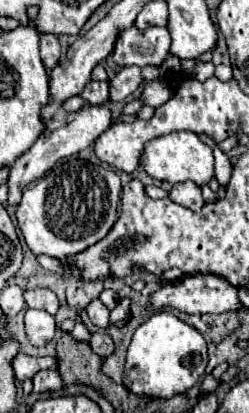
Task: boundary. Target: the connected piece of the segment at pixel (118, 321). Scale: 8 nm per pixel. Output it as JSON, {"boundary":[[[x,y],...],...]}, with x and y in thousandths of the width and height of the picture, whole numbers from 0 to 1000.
{"boundary":[[[510,719],[486,722],[482,734],[466,738],[458,753],[442,753],[442,787],[450,792],[498,792],[514,787],[530,772],[530,758],[522,758],[522,724]]]}

